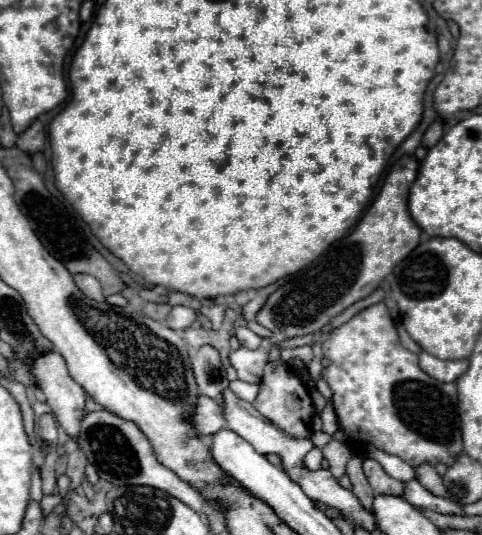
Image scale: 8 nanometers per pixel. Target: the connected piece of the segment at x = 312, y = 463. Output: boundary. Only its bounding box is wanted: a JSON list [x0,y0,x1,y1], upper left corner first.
[304,447,322,471]

